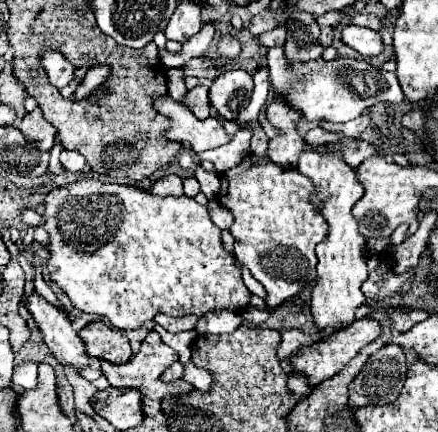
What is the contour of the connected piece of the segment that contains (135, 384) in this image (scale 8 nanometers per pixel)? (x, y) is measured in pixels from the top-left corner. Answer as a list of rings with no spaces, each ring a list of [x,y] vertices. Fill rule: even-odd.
[[[150,331],[146,335],[146,339],[142,341],[142,349],[140,349],[138,355],[134,355],[128,363],[122,363],[122,365],[114,365],[114,363],[108,363],[108,361],[102,361],[102,373],[108,379],[108,383],[112,387],[116,387],[116,389],[138,389],[142,395],[160,401],[166,395],[182,395],[182,393],[188,393],[192,389],[184,381],[176,381],[176,383],[162,383],[160,381],[162,371],[168,369],[172,363],[174,363],[174,349],[164,345],[156,331]]]

